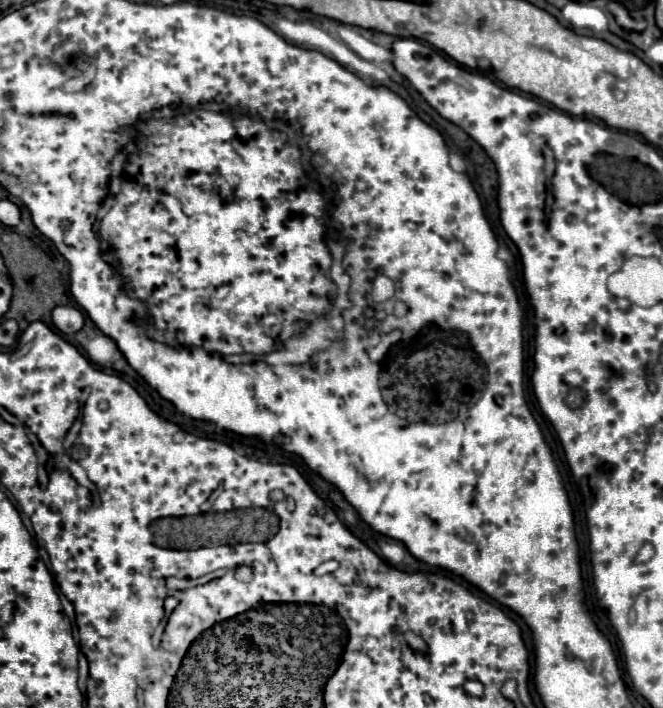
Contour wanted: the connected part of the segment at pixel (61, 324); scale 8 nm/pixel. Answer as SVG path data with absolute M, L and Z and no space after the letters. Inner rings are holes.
M55 307L53 309L53 323L55 327L65 333L65 335L73 335L77 331L83 329L83 323L85 323L85 317L79 309L75 307Z

